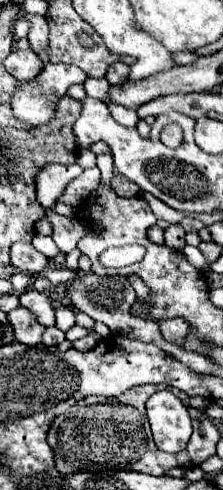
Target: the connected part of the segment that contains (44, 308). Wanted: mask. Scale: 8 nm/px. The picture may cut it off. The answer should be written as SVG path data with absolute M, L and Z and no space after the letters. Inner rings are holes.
M29 290L29 292L23 292L19 296L21 300L21 306L27 308L29 312L35 314L35 318L43 324L43 326L53 326L55 324L55 314L53 314L53 306L51 306L51 300L47 294L43 292L37 292L37 290Z

